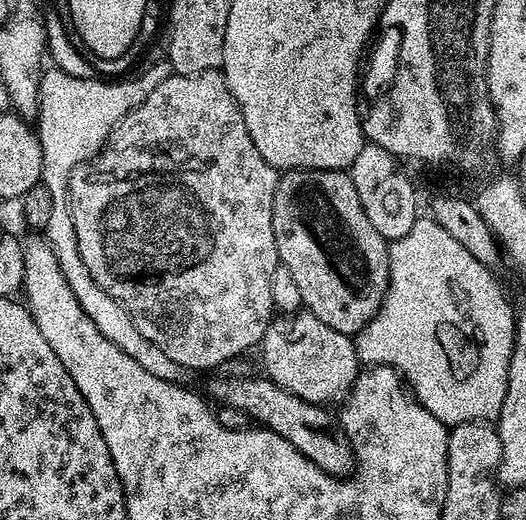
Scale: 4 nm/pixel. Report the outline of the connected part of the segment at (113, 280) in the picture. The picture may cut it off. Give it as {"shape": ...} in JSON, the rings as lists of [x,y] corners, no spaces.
{"shape":[[[220,69],[202,71],[198,75],[175,74],[166,78],[136,109],[117,123],[108,137],[104,148],[92,158],[75,169],[68,180],[68,206],[74,219],[74,235],[78,239],[78,251],[82,255],[82,263],[86,263],[86,271],[119,303],[134,319],[134,327],[154,343],[154,347],[162,347],[162,351],[181,370],[183,369],[216,369],[227,361],[235,359],[239,353],[247,349],[255,350],[261,344],[274,320],[272,314],[272,276],[278,273],[278,258],[274,243],[274,195],[280,182],[281,174],[262,155],[258,155],[258,147],[254,147],[254,139],[250,139],[250,131],[246,131],[246,119],[242,119],[242,111],[230,95],[230,87],[226,83]]]}

